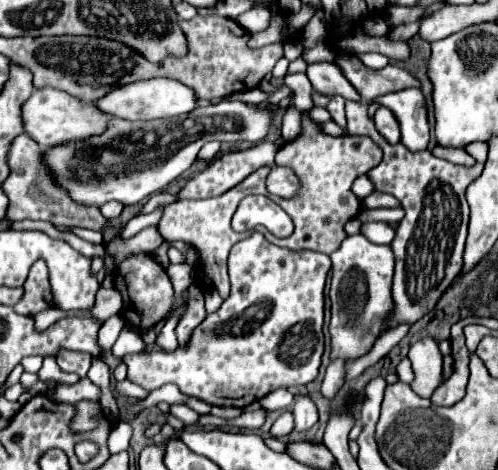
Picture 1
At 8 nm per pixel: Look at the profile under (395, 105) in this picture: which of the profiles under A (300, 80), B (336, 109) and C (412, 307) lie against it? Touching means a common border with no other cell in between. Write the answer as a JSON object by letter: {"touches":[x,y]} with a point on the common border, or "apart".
{"A":"apart","B":"apart","C":{"touches":[411,150]}}

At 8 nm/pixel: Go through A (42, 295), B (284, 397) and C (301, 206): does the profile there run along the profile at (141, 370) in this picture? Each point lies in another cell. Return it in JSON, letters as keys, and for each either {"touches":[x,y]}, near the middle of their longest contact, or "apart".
{"A":"apart","B":{"touches":[273,390]},"C":{"touches":[300,250]}}

